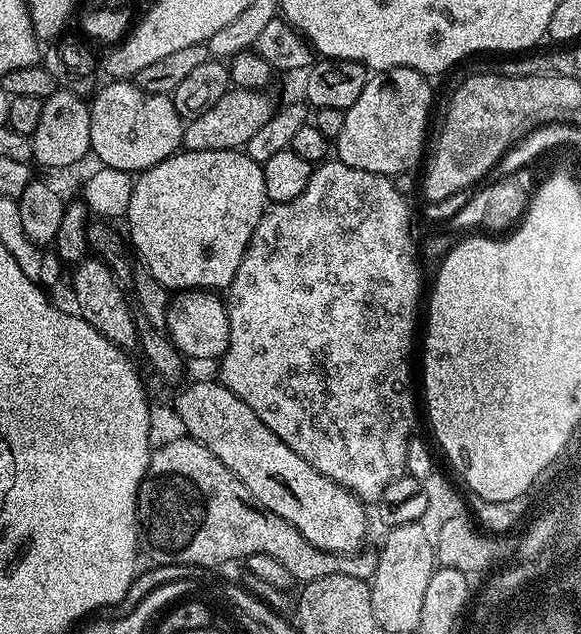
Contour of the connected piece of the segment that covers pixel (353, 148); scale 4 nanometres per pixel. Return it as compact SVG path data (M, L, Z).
M382 69L368 78L355 103L345 110L343 131L335 142L336 160L359 171L394 175L409 169L421 157L425 145L425 124L433 93L426 74L413 69Z

